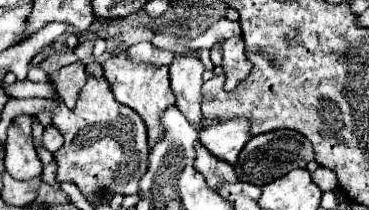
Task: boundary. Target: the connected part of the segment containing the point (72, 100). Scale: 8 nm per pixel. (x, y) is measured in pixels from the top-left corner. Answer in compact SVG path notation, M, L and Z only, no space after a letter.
M82 63L62 67L62 69L54 71L54 73L50 73L50 77L54 79L54 85L56 85L64 105L74 109L78 93L86 85L86 71L82 71Z

